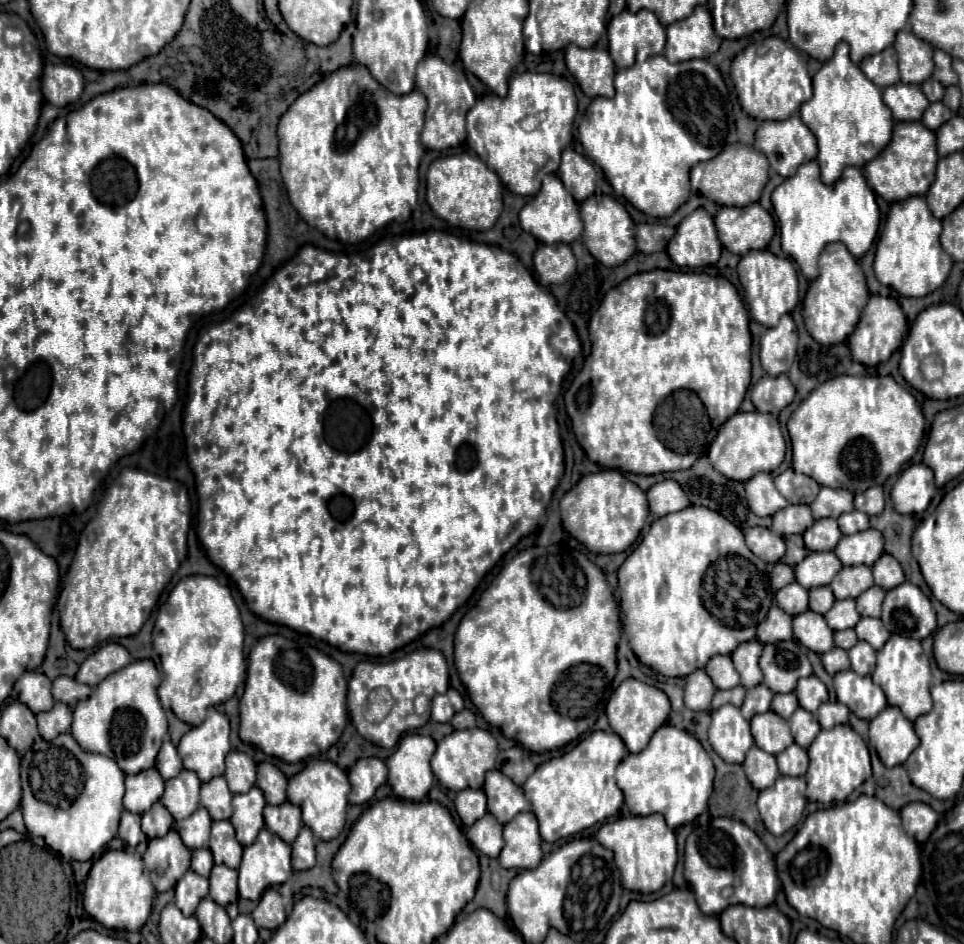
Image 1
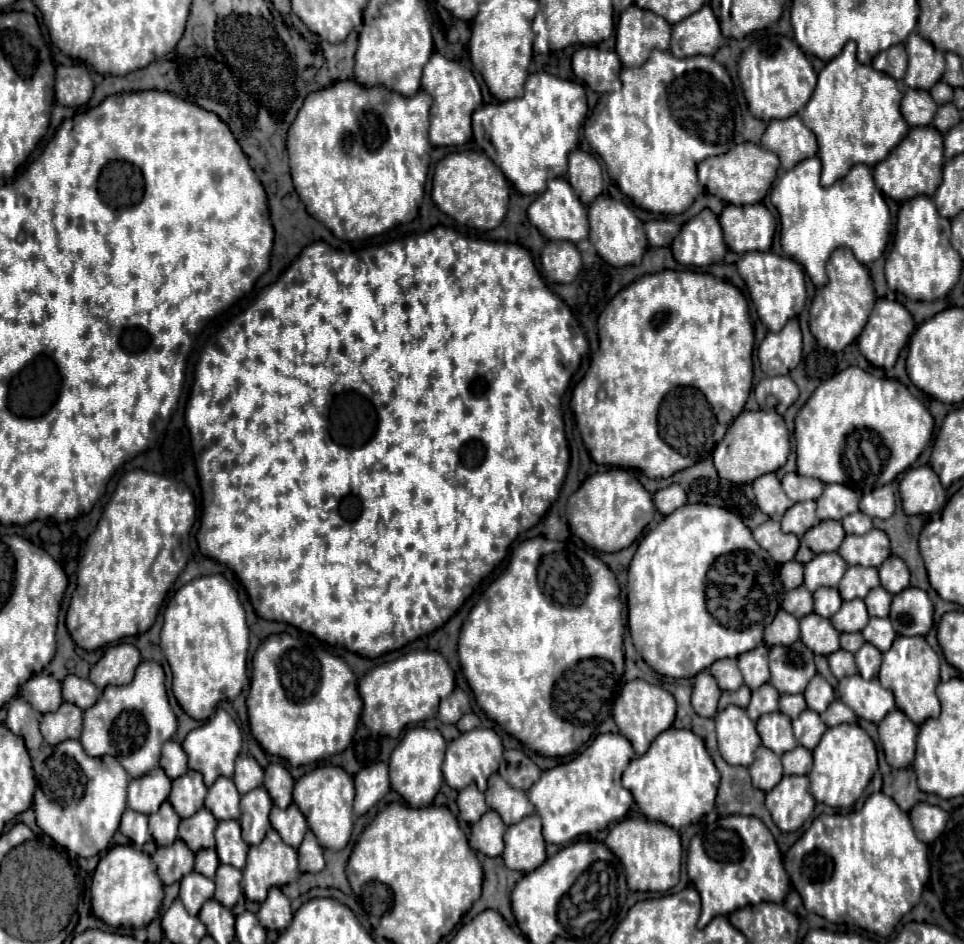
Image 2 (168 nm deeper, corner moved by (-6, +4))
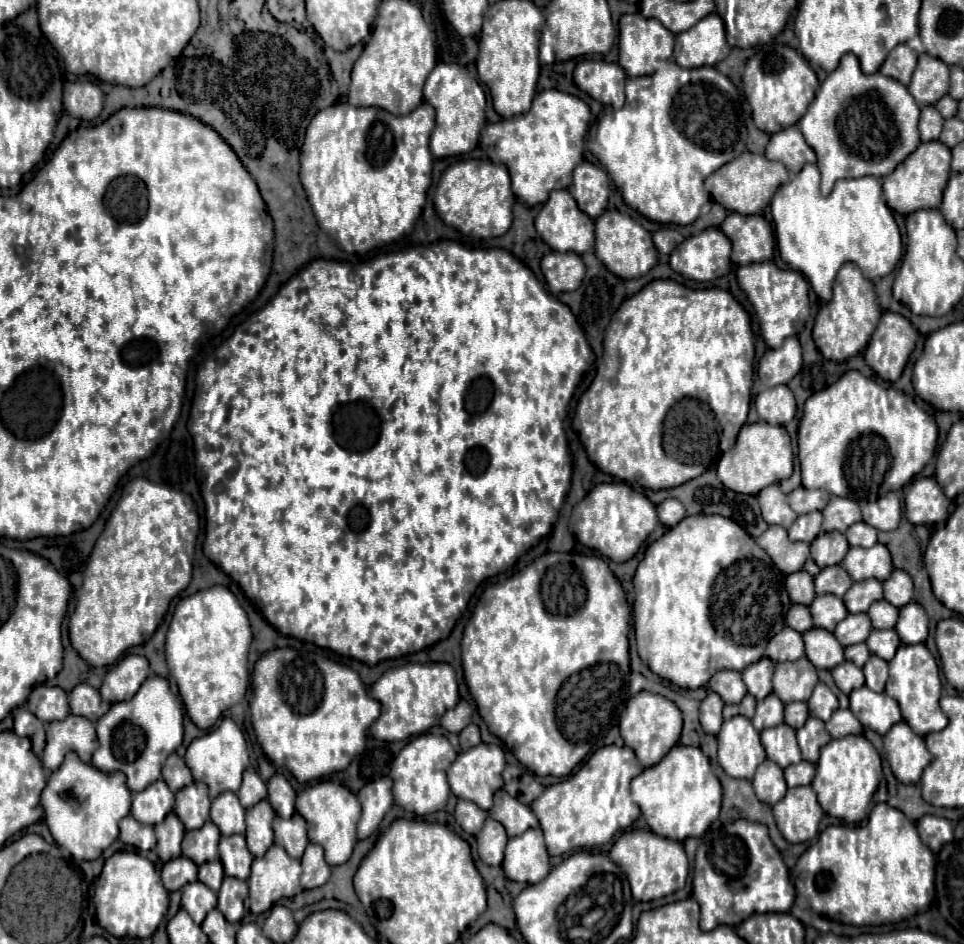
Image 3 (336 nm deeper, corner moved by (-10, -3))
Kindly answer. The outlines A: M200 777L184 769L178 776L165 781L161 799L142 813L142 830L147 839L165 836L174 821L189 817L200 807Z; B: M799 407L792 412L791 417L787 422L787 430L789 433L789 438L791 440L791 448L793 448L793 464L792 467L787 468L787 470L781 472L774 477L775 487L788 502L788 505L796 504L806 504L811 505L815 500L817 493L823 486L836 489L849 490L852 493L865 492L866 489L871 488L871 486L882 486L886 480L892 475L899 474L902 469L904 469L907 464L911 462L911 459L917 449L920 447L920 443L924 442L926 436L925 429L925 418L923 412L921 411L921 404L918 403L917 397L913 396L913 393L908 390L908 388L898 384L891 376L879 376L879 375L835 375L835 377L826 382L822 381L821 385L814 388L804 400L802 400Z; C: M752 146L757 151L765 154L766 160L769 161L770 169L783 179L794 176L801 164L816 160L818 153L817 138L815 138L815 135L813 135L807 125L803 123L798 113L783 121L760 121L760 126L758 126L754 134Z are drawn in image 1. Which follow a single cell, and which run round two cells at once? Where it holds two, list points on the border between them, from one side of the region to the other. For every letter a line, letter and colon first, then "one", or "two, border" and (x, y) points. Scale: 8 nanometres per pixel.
A: two, border (157, 801), (164, 805), (174, 820)
B: two, border (792, 466), (797, 472), (810, 475), (821, 487)
C: one

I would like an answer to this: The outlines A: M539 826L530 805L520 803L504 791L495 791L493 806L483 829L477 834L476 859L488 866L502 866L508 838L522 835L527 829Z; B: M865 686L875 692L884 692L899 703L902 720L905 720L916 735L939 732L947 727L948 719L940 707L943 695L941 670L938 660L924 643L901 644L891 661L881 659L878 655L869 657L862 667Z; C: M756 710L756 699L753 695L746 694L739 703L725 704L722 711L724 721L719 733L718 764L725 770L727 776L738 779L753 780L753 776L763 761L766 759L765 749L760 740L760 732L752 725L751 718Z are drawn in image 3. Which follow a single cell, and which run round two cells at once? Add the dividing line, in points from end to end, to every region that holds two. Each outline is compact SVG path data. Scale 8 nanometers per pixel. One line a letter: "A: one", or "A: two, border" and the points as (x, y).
A: two, border (488, 816), (490, 815), (495, 818), (502, 825), (508, 837)
B: two, border (888, 662), (887, 677), (884, 691)
C: two, border (724, 720), (735, 714), (743, 714), (750, 720)

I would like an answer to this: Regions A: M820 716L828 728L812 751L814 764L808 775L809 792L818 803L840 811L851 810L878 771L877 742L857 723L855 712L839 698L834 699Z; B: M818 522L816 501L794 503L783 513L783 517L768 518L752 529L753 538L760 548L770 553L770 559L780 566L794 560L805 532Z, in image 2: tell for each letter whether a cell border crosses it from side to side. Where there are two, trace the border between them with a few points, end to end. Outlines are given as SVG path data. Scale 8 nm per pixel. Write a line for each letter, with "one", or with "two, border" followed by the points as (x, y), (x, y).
A: two, border (856, 723), (843, 722), (828, 727)
B: two, border (779, 518), (780, 528), (785, 533), (793, 533), (800, 540)

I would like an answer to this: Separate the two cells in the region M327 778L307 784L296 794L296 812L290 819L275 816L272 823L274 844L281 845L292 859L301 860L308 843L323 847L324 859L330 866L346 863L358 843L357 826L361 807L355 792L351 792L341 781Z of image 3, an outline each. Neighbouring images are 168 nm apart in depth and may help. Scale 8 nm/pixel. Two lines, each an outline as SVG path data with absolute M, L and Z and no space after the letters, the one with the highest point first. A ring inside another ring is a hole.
M327 778L307 784L304 790L296 794L295 809L306 822L310 843L323 847L324 859L330 866L346 863L358 843L357 826L361 807L355 792L351 792L341 781Z
M297 812L290 819L275 816L272 827L274 831L274 844L281 845L292 859L301 860L308 843L310 843L303 816Z

